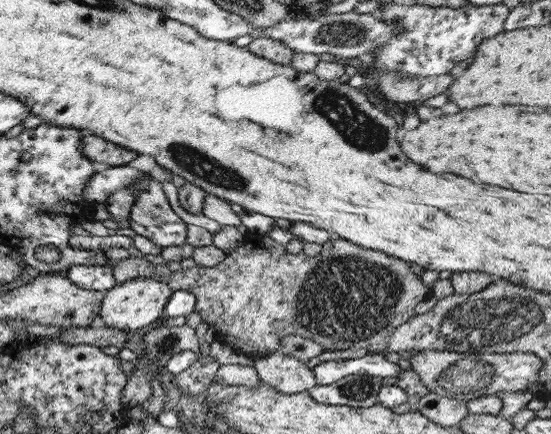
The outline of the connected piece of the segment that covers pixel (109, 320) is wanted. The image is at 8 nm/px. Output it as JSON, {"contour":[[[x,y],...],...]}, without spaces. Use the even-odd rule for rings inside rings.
{"contour":[[[152,277],[127,280],[103,292],[99,317],[103,319],[105,326],[123,331],[147,326],[163,314],[164,304],[172,292],[173,290],[169,285],[161,281],[155,281]]]}

